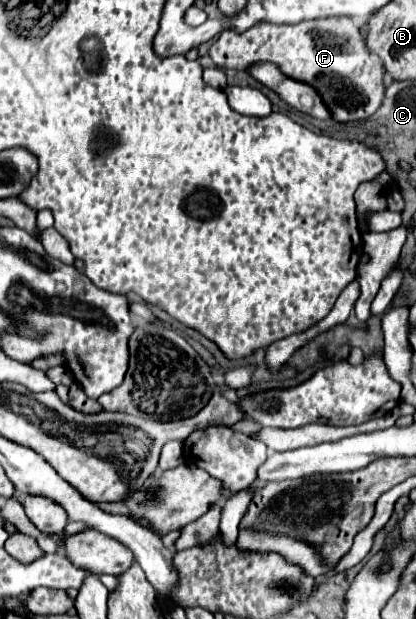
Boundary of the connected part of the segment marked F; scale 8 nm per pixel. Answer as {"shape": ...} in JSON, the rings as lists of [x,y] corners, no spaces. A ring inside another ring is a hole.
{"shape":[[[327,17],[297,25],[257,23],[243,33],[226,30],[211,45],[209,56],[217,67],[243,71],[257,61],[275,63],[287,77],[315,87],[331,117],[341,123],[367,119],[381,107],[385,95],[383,65],[367,51],[363,29],[353,17]]]}

